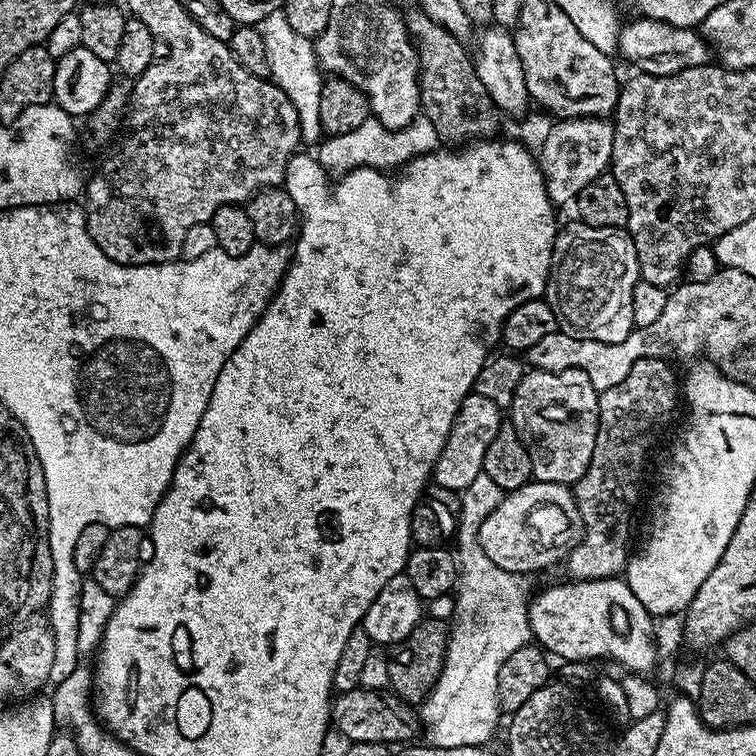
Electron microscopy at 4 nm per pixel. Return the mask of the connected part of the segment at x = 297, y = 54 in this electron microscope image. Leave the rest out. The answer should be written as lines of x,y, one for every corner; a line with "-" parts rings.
283,11
270,14
258,25
262,38
266,42
266,54
270,58
271,81
284,91
286,98
294,102
294,110
298,110
298,126
300,139
305,145
316,144
321,140
320,149
314,152
321,166
332,174
343,174
353,168
371,166
381,170
392,170
403,166
416,156
424,156
427,152
435,152
442,141
438,130
434,130
434,122
422,114
417,114
407,124
398,128
387,128
375,118
362,122
355,130
346,130
346,134
329,136
322,139
318,122
318,98
322,83
322,69
316,62
314,44
309,37
294,34
290,30
290,22
286,22

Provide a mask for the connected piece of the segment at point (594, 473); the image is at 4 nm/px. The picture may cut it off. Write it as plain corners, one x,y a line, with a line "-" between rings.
663,357
638,358
621,382
597,393
600,407
594,454
586,474
574,485
578,514
584,523
584,535
566,557
569,577
576,580
606,580
625,571
630,555
628,535
632,532
632,507
640,496
640,479
648,464
648,447
656,427
680,402
680,380

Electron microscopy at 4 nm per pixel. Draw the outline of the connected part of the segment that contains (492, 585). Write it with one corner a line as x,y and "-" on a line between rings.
460,523
454,540
455,543
458,542
456,557
459,574
447,656
435,686
420,706
430,738
429,743
437,748
476,744
484,746
490,742
488,740
495,734
502,719
500,699
497,694
498,672
510,654
533,639
532,628
528,624
528,605
530,593
533,591
533,577
522,571
502,570
490,561
480,544
480,528
464,528

